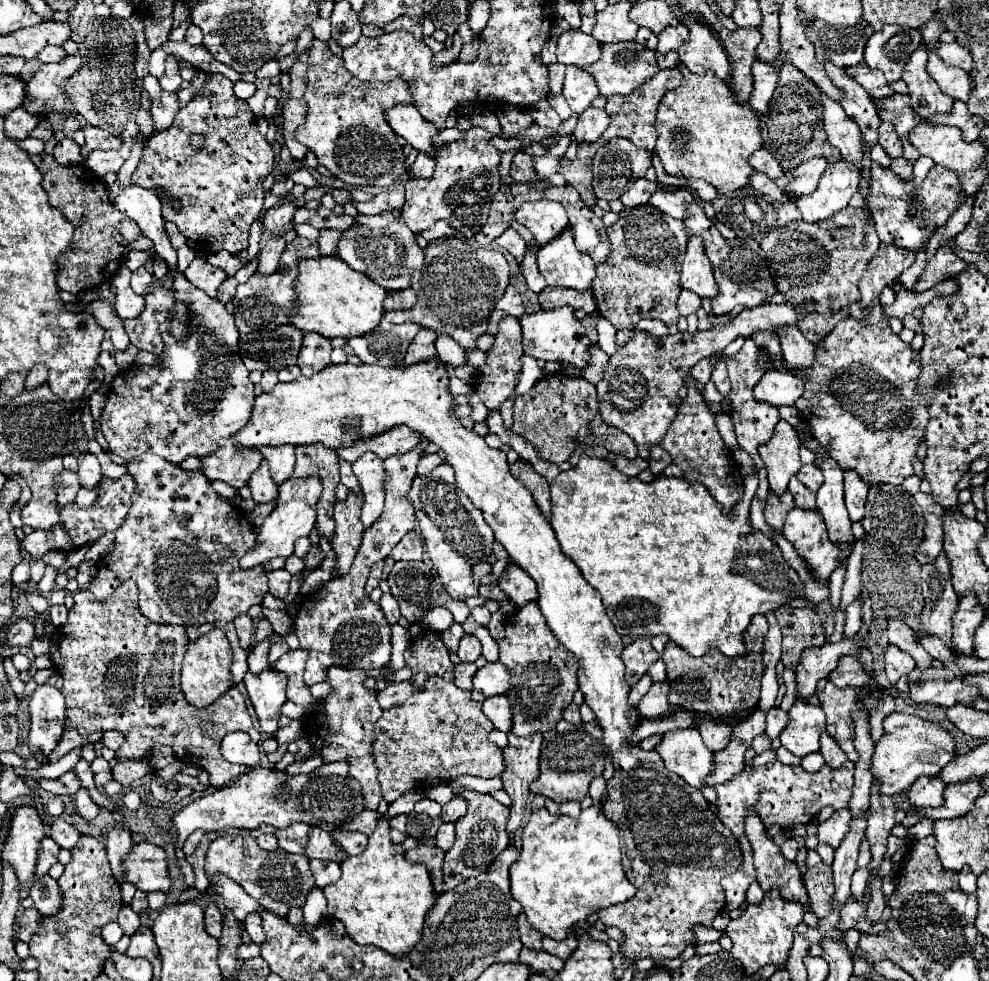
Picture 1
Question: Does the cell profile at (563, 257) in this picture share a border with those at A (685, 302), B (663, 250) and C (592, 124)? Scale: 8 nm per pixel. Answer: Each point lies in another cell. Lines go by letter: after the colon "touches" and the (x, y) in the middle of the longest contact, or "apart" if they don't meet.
A: apart
B: touches (593, 277)
C: apart

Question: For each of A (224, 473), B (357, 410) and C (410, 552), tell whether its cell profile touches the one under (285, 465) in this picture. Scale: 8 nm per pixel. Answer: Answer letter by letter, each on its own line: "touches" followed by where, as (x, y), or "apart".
A: touches (260, 453)
B: touches (277, 445)
C: apart

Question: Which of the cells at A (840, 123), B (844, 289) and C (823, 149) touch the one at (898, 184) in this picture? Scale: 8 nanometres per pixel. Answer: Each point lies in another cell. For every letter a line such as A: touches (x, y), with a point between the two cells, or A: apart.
A: touches (869, 179)
B: touches (876, 230)
C: apart

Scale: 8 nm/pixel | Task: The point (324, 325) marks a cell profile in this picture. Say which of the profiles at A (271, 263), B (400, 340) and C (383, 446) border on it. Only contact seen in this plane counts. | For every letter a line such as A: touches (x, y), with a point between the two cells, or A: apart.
A: apart
B: touches (368, 332)
C: apart

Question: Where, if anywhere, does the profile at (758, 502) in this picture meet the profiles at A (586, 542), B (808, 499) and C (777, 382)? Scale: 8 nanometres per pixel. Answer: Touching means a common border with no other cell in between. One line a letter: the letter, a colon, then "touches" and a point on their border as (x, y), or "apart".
A: touches (761, 531)
B: apart
C: apart

